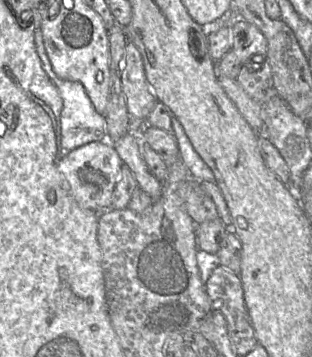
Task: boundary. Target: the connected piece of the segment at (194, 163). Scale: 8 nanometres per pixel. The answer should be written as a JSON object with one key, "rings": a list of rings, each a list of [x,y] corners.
{"rings":[[[171,114],[171,120],[172,133],[175,136],[179,148],[179,158],[187,167],[190,176],[198,181],[209,181],[214,183],[214,173],[195,151],[181,123],[173,114]]]}

